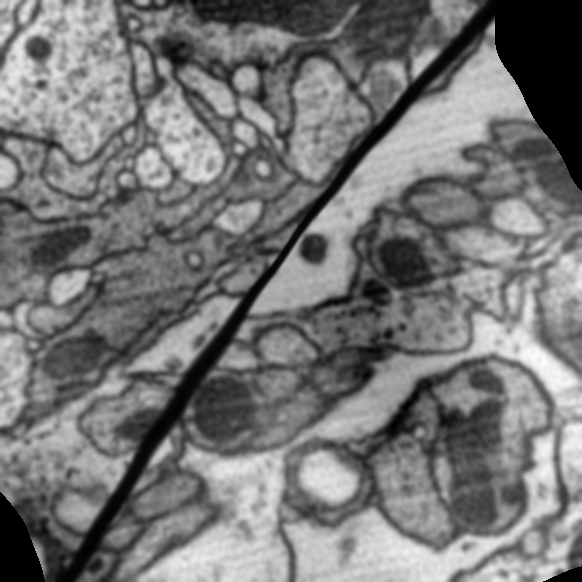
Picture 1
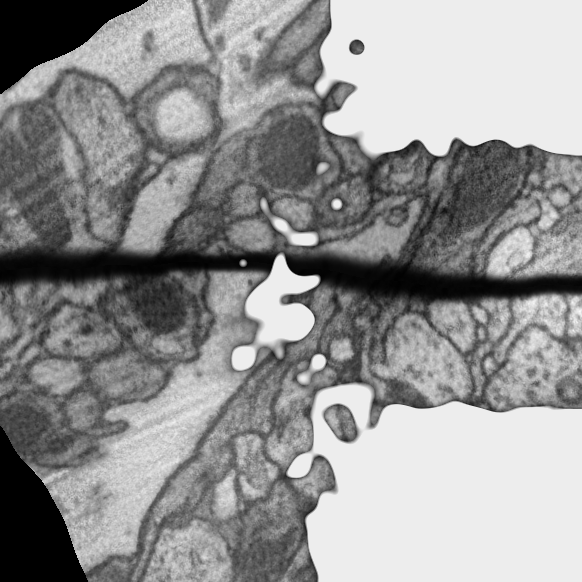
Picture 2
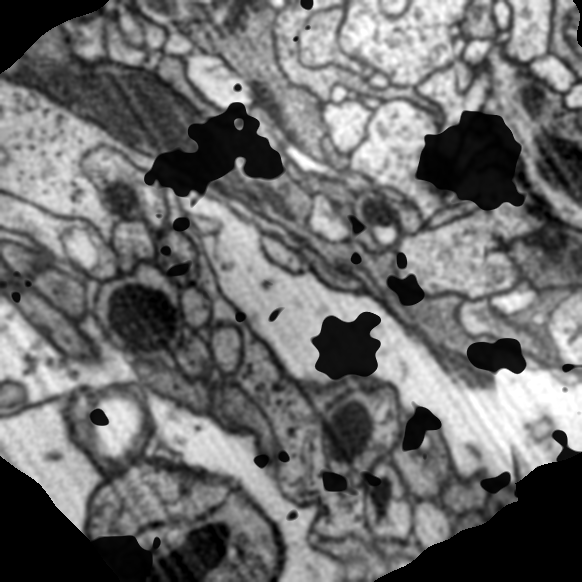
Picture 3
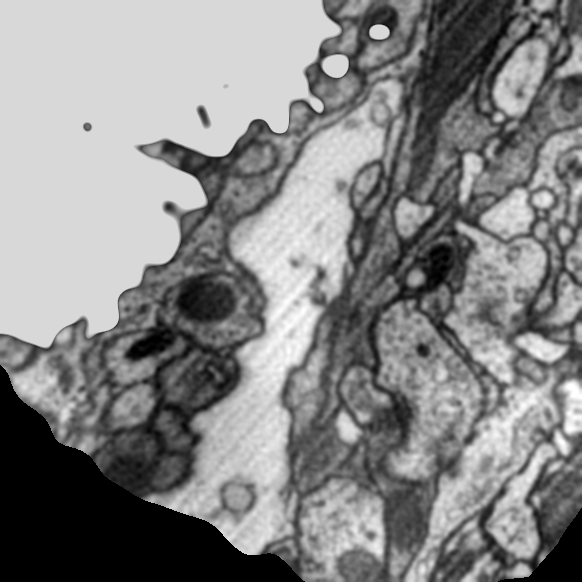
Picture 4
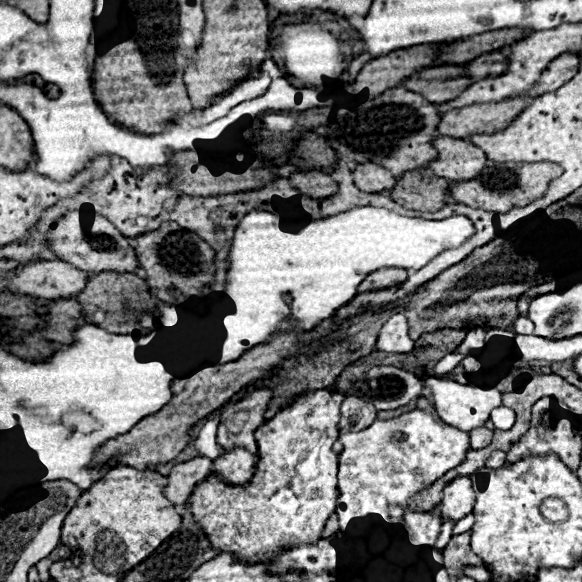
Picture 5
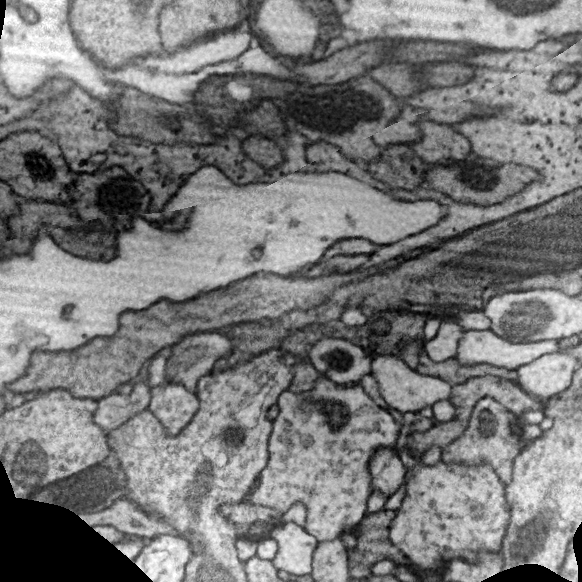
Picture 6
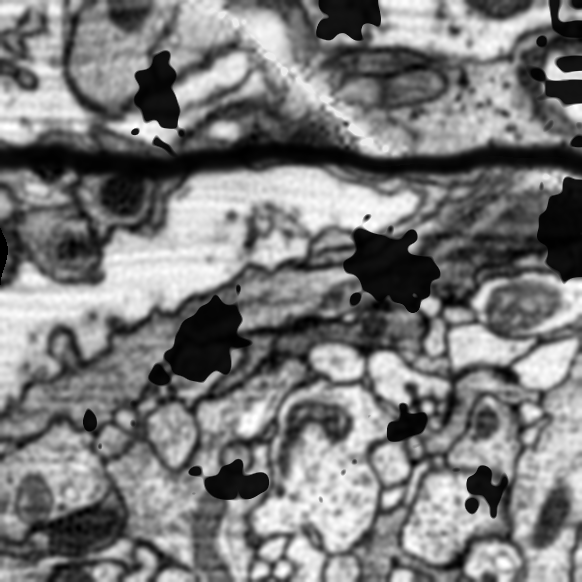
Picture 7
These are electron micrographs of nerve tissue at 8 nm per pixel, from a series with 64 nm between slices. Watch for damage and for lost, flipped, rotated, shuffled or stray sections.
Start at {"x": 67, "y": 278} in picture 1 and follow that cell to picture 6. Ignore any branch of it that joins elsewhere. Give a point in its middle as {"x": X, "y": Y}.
{"x": 522, "y": 316}

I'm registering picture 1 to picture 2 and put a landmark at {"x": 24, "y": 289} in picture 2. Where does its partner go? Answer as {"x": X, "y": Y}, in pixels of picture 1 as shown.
{"x": 544, "y": 294}

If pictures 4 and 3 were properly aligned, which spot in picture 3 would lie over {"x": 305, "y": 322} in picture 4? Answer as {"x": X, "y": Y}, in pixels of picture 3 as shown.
{"x": 397, "y": 352}

